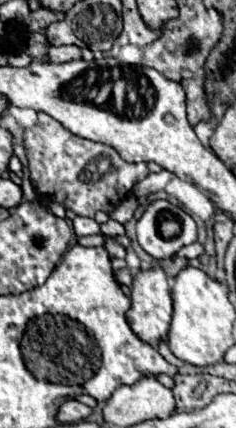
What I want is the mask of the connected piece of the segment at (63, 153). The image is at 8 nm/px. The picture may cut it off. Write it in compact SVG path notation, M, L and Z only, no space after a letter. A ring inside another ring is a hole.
M38 113L36 125L24 133L24 149L30 181L38 193L84 217L94 217L96 211L112 213L130 195L134 183L150 173L146 163L128 163L110 145L76 137L44 113Z

